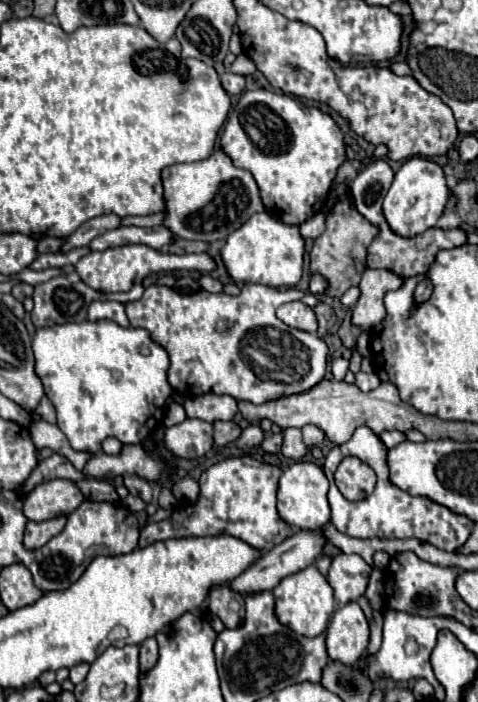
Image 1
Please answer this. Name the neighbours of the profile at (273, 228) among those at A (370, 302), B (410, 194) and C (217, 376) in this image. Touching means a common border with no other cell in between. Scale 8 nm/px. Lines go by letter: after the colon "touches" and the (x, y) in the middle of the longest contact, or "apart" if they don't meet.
A: apart
B: apart
C: touches (269, 285)

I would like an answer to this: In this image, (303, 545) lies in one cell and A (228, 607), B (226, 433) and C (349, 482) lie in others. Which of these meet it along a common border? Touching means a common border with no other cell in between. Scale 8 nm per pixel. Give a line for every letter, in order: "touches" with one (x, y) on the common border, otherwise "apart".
A: touches (234, 589)
B: apart
C: apart

